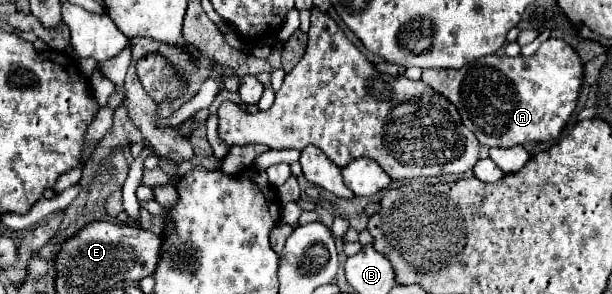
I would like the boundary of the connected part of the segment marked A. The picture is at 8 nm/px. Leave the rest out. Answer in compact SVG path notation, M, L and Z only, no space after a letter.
M548 38L546 42L540 44L540 48L532 56L510 58L510 56L492 54L474 60L460 70L424 70L422 82L432 86L442 96L446 96L458 108L464 126L474 132L480 144L510 148L514 144L548 142L552 138L558 138L564 124L570 120L576 108L582 76L584 76L582 62L578 54L570 48L570 44L566 44L560 38Z

